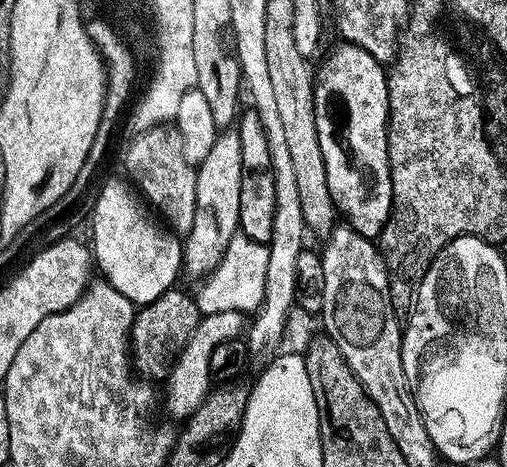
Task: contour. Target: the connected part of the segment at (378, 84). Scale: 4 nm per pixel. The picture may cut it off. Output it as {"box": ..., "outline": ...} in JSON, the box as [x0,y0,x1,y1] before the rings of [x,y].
{"box":[313,45,393,240],"outline":[[[352,45],[341,48],[316,72],[313,108],[317,114],[319,145],[327,165],[327,181],[344,222],[363,237],[380,240],[393,212],[393,182],[389,168],[389,77],[371,53]]]}

